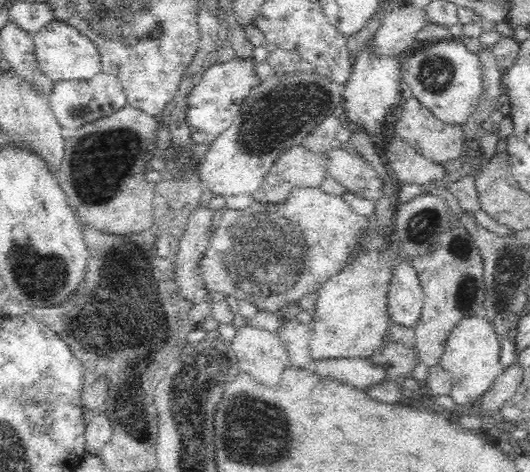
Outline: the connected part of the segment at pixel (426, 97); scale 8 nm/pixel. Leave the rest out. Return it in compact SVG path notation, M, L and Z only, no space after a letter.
M455 39L440 40L420 50L412 50L401 58L401 78L441 121L462 125L475 111L482 94L480 57L467 50L463 42Z

